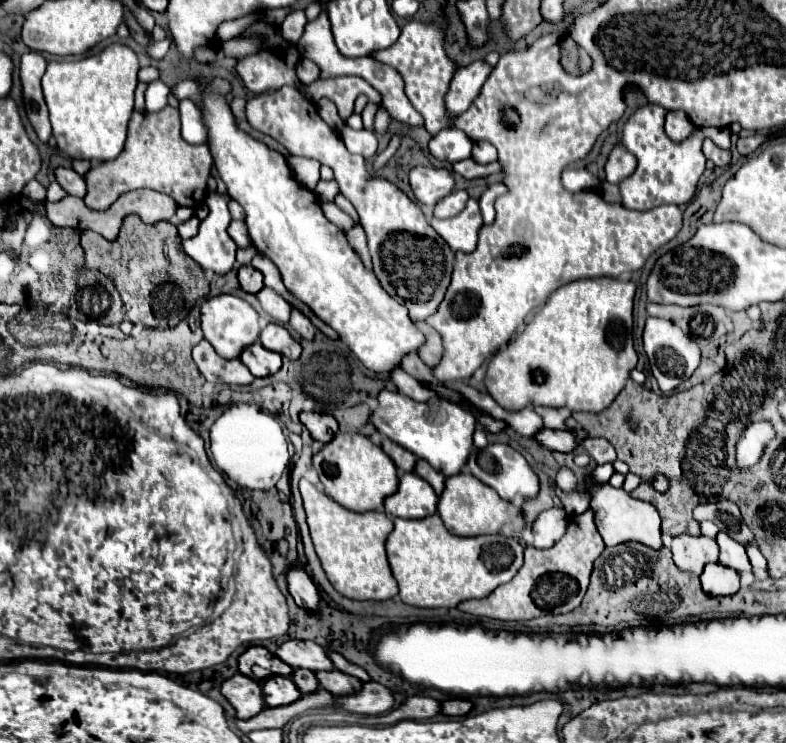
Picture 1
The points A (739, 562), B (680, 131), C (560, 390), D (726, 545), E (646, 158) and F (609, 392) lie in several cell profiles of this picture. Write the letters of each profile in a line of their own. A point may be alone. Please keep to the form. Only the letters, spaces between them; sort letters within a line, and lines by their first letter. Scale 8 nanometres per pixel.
A D
B
C F
E

